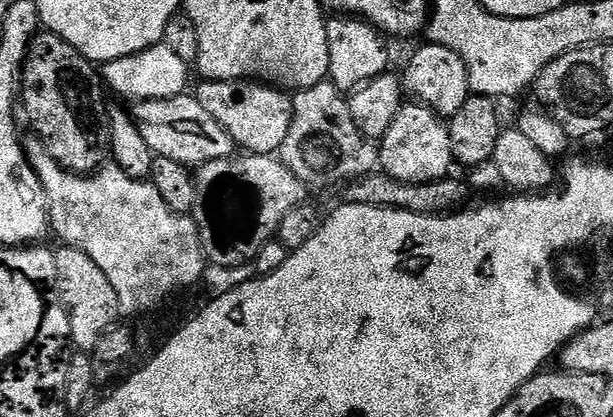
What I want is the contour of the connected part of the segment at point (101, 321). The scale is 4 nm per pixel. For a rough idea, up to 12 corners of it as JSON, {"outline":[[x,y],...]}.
{"outline":[[58,248],[56,292],[76,348],[91,351],[119,317],[111,279]]}

